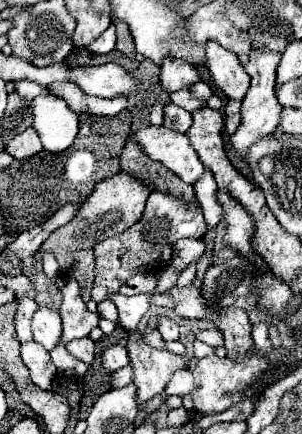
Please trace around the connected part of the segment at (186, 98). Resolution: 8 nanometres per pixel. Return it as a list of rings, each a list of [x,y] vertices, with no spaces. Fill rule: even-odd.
[[[188,91],[168,93],[168,101],[172,101],[172,103],[176,103],[176,105],[184,107],[184,109],[190,111],[190,113],[194,113],[194,109],[204,109],[204,107],[208,107],[206,101],[198,101],[198,99],[196,99],[192,93],[188,93]]]

